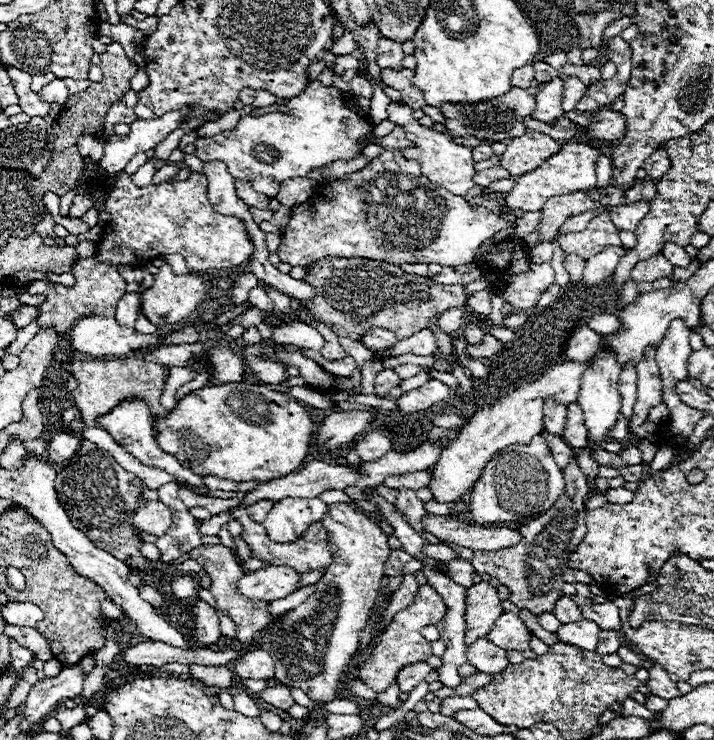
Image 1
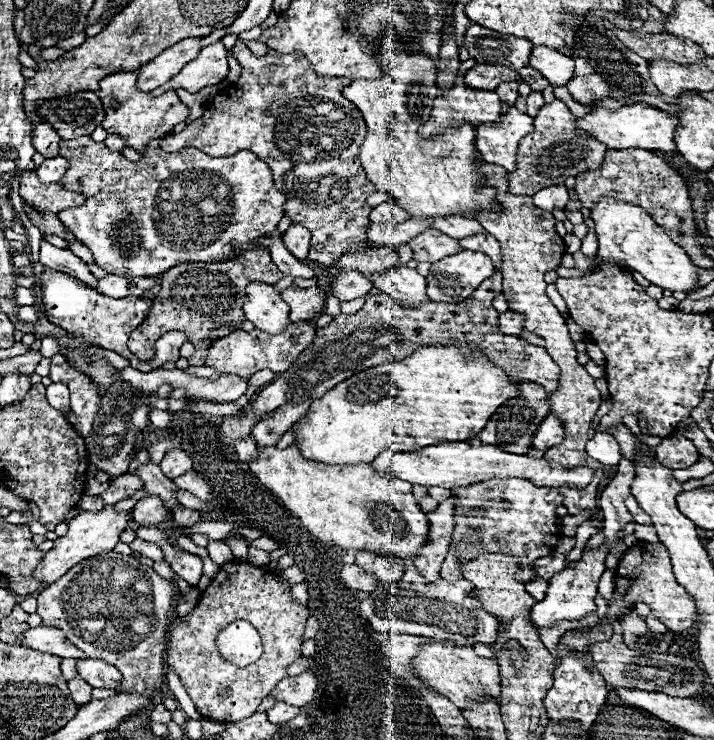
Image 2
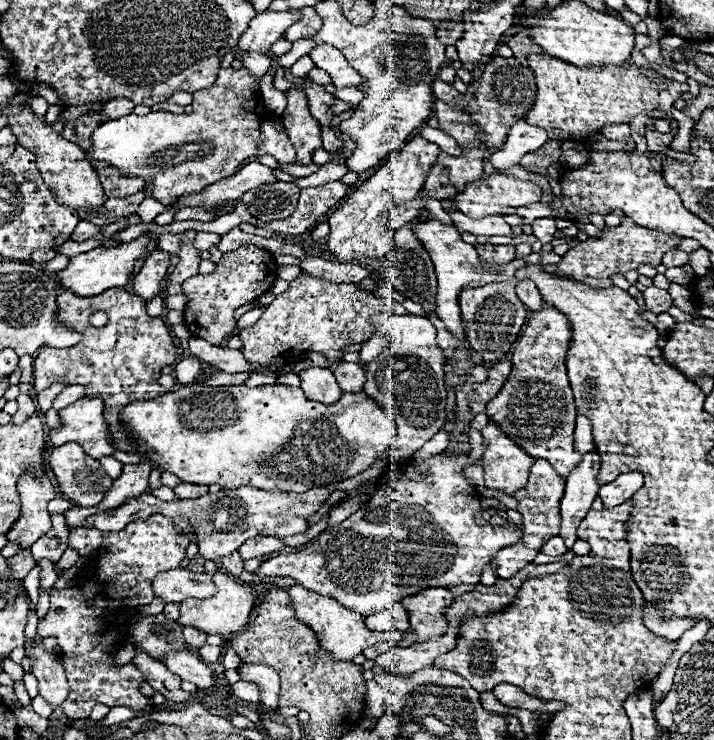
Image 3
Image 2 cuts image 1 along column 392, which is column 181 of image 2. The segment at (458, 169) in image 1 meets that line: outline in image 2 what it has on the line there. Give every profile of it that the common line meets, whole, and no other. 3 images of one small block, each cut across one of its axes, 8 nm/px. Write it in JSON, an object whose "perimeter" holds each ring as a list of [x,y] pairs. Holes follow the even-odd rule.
{"perimeter":[[[118,72],[110,74],[100,82],[100,90],[96,92],[102,98],[106,118],[102,126],[108,134],[118,134],[124,138],[126,146],[138,150],[140,154],[146,154],[146,148],[150,140],[160,140],[164,134],[170,134],[176,124],[184,122],[190,114],[190,110],[180,102],[176,92],[166,92],[162,96],[150,96],[148,92],[140,92],[136,88],[136,72]]]}

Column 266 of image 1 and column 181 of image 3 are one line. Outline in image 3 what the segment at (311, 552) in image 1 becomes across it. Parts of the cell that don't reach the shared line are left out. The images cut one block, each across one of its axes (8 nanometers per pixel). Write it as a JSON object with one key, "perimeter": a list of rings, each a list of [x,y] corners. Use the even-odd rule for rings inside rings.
{"perimeter":[[[154,514],[146,520],[130,522],[122,532],[106,532],[96,558],[78,572],[76,584],[64,590],[50,590],[50,610],[38,620],[38,634],[42,638],[56,638],[60,646],[70,686],[70,694],[62,702],[68,720],[88,718],[96,704],[110,708],[128,706],[136,712],[148,708],[150,698],[138,692],[138,684],[144,680],[142,672],[132,662],[114,666],[114,656],[122,648],[122,636],[116,627],[108,626],[126,614],[128,608],[146,606],[154,600],[154,576],[180,566],[188,544],[188,538],[176,532],[170,518]]]}

